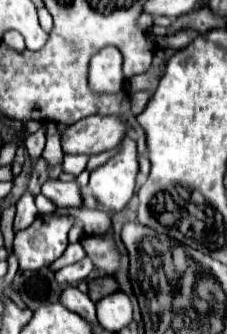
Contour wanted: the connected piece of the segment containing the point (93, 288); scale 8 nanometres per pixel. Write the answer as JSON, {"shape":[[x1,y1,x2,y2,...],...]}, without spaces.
{"shape":[[103,276,103,278,95,278,95,280,89,282,87,294,89,294,89,298,91,298,93,302,99,302,101,298,113,294,115,290,117,290,117,282,115,282,111,276]]}

